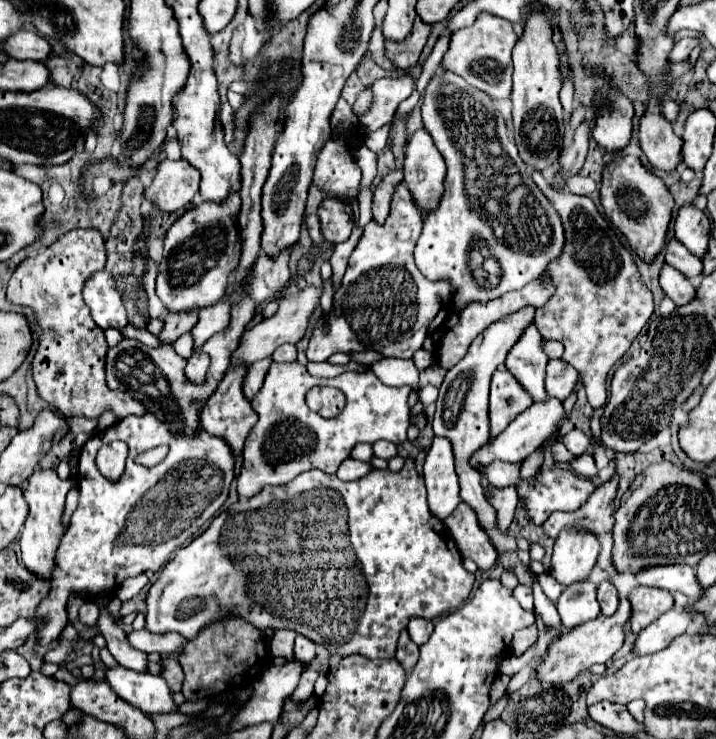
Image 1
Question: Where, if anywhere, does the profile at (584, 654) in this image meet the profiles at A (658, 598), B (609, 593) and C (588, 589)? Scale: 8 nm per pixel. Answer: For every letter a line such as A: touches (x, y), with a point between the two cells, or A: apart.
A: touches (630, 612)
B: touches (611, 614)
C: touches (581, 624)

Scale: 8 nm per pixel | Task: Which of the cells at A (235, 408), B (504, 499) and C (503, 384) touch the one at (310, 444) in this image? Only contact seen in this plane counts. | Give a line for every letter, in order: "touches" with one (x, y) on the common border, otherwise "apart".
A: touches (253, 426)
B: apart
C: apart

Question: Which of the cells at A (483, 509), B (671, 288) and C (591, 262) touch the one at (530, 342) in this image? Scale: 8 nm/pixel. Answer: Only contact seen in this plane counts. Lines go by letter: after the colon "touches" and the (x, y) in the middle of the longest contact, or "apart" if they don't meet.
A: touches (516, 341)
B: apart
C: touches (539, 331)

